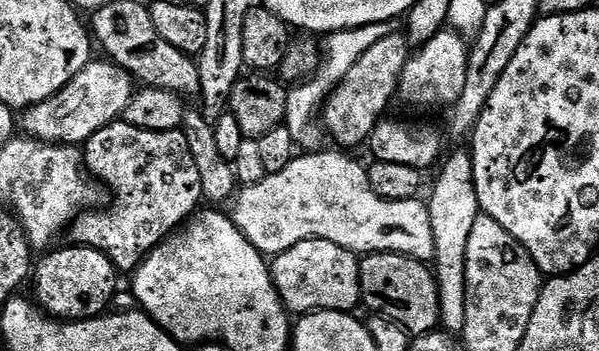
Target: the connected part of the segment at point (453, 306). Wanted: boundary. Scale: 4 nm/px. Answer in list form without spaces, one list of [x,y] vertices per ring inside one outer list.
[[[456,151],[443,160],[431,197],[428,197],[434,239],[434,270],[441,301],[441,326],[445,332],[461,334],[467,321],[466,257],[473,224],[482,215],[476,194],[473,154]]]

